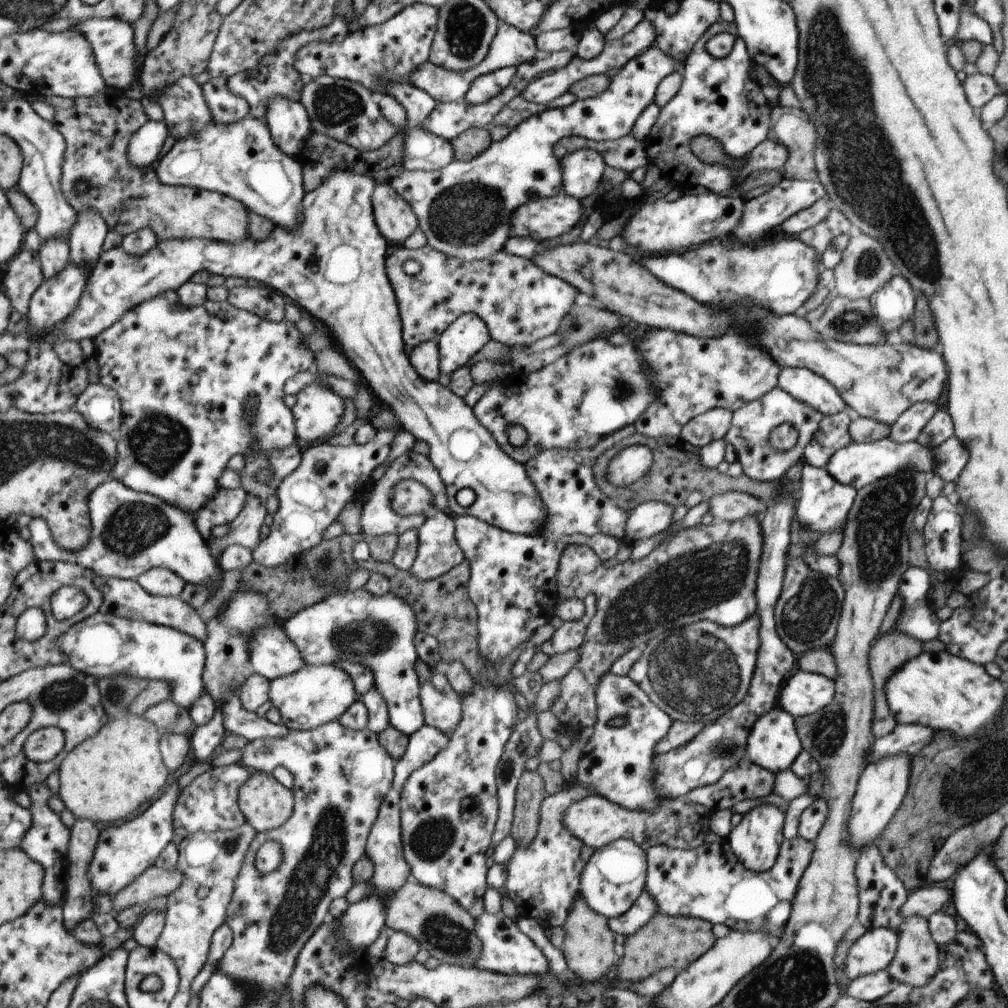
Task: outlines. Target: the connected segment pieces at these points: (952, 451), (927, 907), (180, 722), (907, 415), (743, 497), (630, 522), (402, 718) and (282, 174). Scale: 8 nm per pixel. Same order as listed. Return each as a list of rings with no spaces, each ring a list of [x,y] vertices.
[[[952,435],[945,443],[934,447],[934,454],[939,460],[939,470],[935,474],[945,483],[957,480],[957,474],[967,462],[967,452],[959,444],[959,440]]]
[[[925,885],[908,893],[905,904],[899,908],[899,914],[903,919],[909,916],[927,919],[930,914],[939,911],[948,898],[952,898],[950,888]]]
[[[172,698],[155,704],[143,715],[147,720],[155,722],[161,734],[180,734],[190,736],[195,729],[190,710],[179,706]]]
[[[917,402],[911,404],[907,410],[904,410],[897,420],[891,425],[888,437],[894,442],[905,443],[915,441],[919,432],[931,415],[937,412],[939,407],[935,402]]]
[[[739,491],[710,496],[707,502],[709,502],[708,510],[714,521],[735,522],[745,516],[759,517],[759,514],[767,510],[767,504],[762,504],[754,496]]]
[[[646,501],[639,503],[629,514],[626,524],[626,540],[624,543],[632,544],[638,539],[650,539],[659,532],[670,527],[673,507],[665,502]]]
[[[365,588],[346,591],[339,590],[313,606],[300,610],[297,616],[284,622],[284,630],[291,640],[295,641],[302,652],[303,660],[312,665],[328,665],[343,662],[356,662],[367,666],[374,675],[374,687],[387,707],[389,726],[405,734],[413,735],[426,724],[424,709],[419,708],[419,686],[417,676],[413,674],[415,650],[413,650],[413,634],[415,634],[415,620],[411,606],[401,596],[393,592],[385,592],[383,596],[373,596]]]
[[[250,114],[239,122],[221,124],[211,120],[195,136],[176,141],[156,167],[157,176],[167,186],[209,189],[235,197],[276,226],[297,230],[303,219],[303,164],[279,148],[270,125]]]

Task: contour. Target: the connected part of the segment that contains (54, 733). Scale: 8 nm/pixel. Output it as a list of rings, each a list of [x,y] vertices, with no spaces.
[[[47,726],[29,734],[23,750],[28,760],[41,763],[54,759],[64,745],[63,732],[57,726]]]

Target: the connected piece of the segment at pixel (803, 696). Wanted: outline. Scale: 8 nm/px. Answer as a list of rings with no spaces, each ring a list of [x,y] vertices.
[[[805,671],[795,672],[779,692],[779,707],[794,718],[825,710],[834,698],[830,677]]]

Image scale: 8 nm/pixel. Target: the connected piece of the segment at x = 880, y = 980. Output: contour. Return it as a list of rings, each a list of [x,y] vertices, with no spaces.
[[[885,969],[859,976],[858,979],[848,980],[845,994],[855,1000],[873,1002],[881,999],[893,986],[893,980]]]

